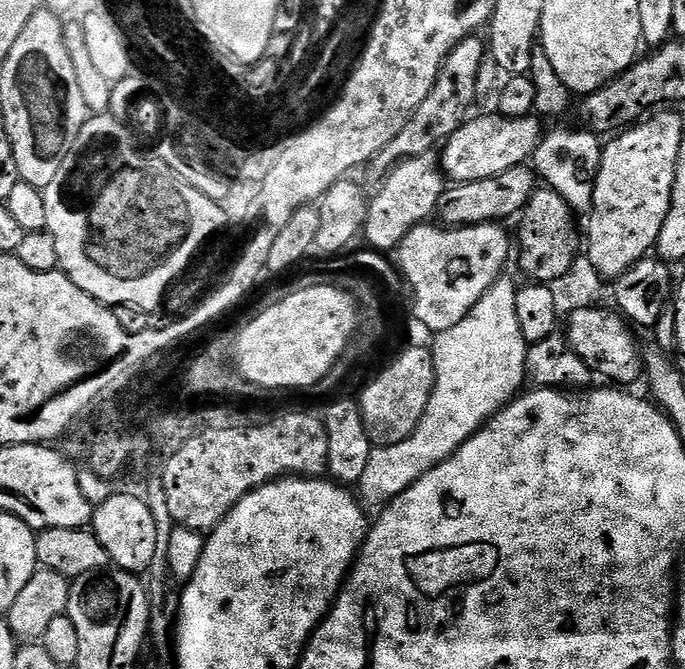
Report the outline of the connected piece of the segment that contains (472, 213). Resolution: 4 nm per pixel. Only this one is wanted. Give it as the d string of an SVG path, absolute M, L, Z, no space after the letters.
M529 165L512 167L494 178L478 182L457 184L445 189L438 202L434 216L445 227L464 227L504 222L504 219L519 215L538 186L535 171Z

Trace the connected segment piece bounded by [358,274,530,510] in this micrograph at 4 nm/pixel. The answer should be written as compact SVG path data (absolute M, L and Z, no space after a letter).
M505 274L496 280L494 286L490 286L490 290L486 290L484 297L470 310L470 314L466 314L466 318L458 322L458 326L450 326L450 330L435 333L433 340L436 341L430 344L430 351L436 381L430 394L430 402L426 406L426 414L422 414L422 422L418 422L410 438L397 444L373 447L370 463L367 464L358 485L359 499L369 509L380 510L391 504L394 498L398 498L410 486L414 486L414 482L418 482L422 474L450 458L489 418L515 400L525 387L524 367L528 361L530 346L522 338L522 329L518 326L518 313L514 310L518 284L517 281L512 281L510 276Z

